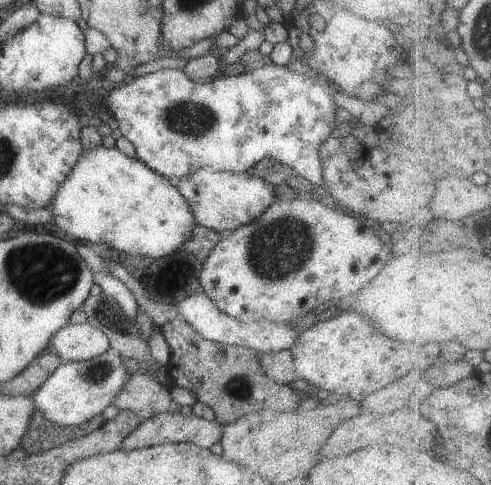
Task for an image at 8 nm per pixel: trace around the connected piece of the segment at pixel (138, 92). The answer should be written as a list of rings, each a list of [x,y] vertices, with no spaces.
[[[272,62],[269,65],[264,65],[255,69],[249,70],[247,73],[236,74],[232,76],[217,75],[209,80],[193,81],[189,76],[184,74],[182,69],[161,69],[153,73],[143,74],[142,76],[134,77],[126,84],[111,89],[108,95],[103,98],[103,104],[107,112],[118,123],[118,129],[122,137],[124,137],[135,148],[134,158],[143,162],[148,168],[151,168],[159,175],[165,176],[168,180],[174,181],[182,177],[192,174],[197,168],[210,167],[213,171],[226,171],[229,173],[244,173],[248,168],[260,163],[263,160],[273,162],[280,166],[286,164],[294,170],[294,174],[302,176],[310,183],[323,186],[321,160],[318,158],[318,149],[321,144],[331,134],[334,123],[334,102],[332,94],[330,94],[329,81],[324,77],[325,81],[312,79],[313,73],[308,76],[294,74],[290,72],[287,65],[274,65]]]

